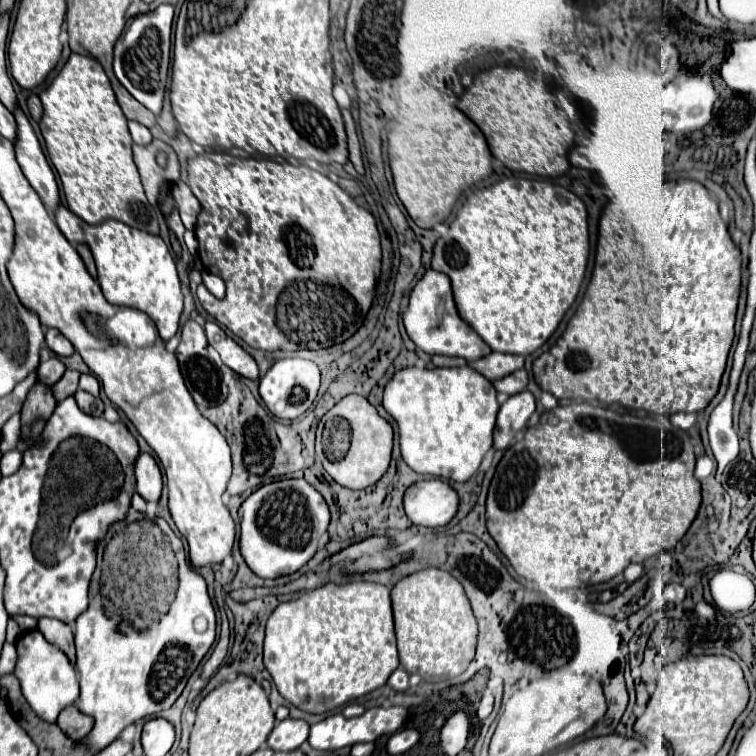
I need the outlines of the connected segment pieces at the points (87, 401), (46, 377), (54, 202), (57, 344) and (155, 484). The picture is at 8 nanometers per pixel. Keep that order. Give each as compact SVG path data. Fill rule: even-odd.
M76 390L74 398L76 398L76 404L78 404L78 408L80 408L82 412L86 412L86 414L90 414L90 416L102 416L104 404L102 404L100 398L94 398L94 396L90 396L90 394L84 392L84 390Z
M48 358L38 368L38 380L46 384L56 384L64 372L66 372L66 366L60 362L60 358Z
M20 106L14 108L14 118L16 118L16 130L18 130L18 136L14 140L16 160L18 160L24 176L32 184L32 188L42 198L44 206L52 212L60 204L54 172L42 152L42 146L36 138L34 128L30 126L30 122Z
M56 328L46 330L46 346L58 356L70 356L74 352L74 346L70 344L70 340L64 338Z
M140 454L136 462L136 488L148 502L158 502L162 494L162 476L156 460L150 454Z

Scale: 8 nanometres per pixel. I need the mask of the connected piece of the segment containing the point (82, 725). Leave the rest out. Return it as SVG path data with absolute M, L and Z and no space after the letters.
M70 704L70 706L66 706L66 708L60 712L56 724L58 724L60 730L62 730L66 736L70 736L72 740L82 740L82 736L86 736L86 734L92 730L94 720L92 720L90 716L82 714L74 704Z

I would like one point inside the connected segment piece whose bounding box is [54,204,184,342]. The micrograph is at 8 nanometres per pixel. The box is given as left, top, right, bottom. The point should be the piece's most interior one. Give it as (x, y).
(136, 269)

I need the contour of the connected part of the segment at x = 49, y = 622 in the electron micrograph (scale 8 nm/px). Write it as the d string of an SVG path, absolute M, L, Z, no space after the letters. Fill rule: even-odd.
M38 618L36 630L42 632L42 636L48 642L54 642L74 662L76 652L74 652L74 634L72 634L70 626L66 626L64 622L58 622L54 618Z

